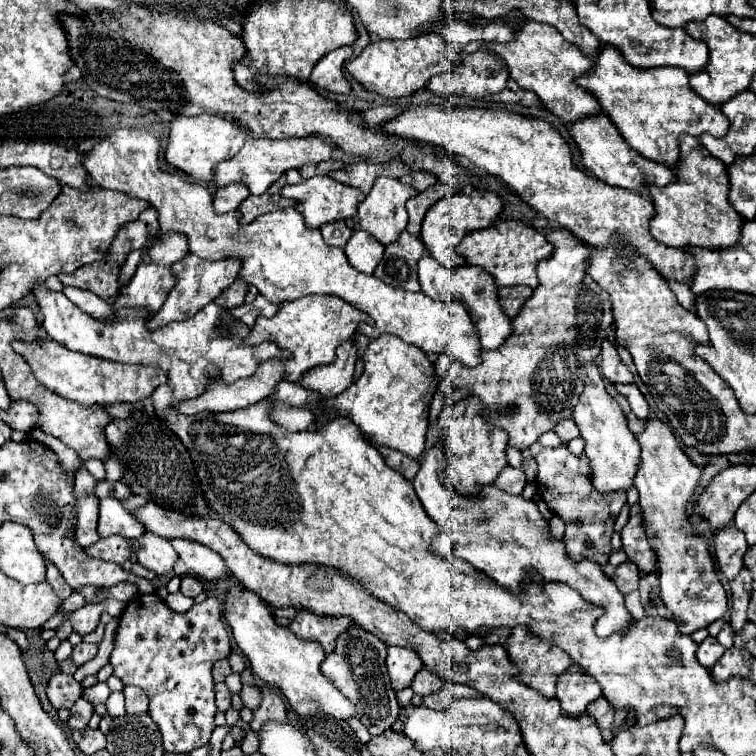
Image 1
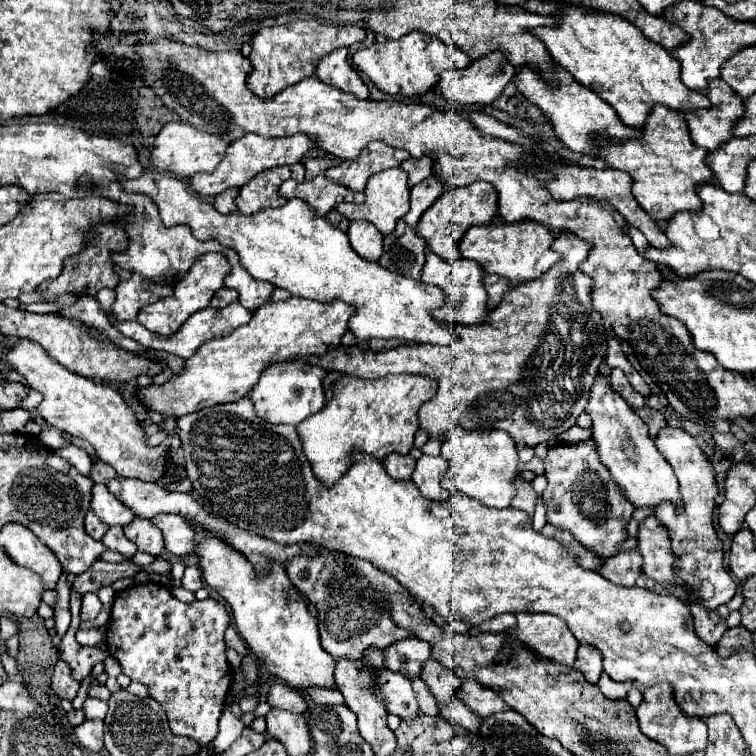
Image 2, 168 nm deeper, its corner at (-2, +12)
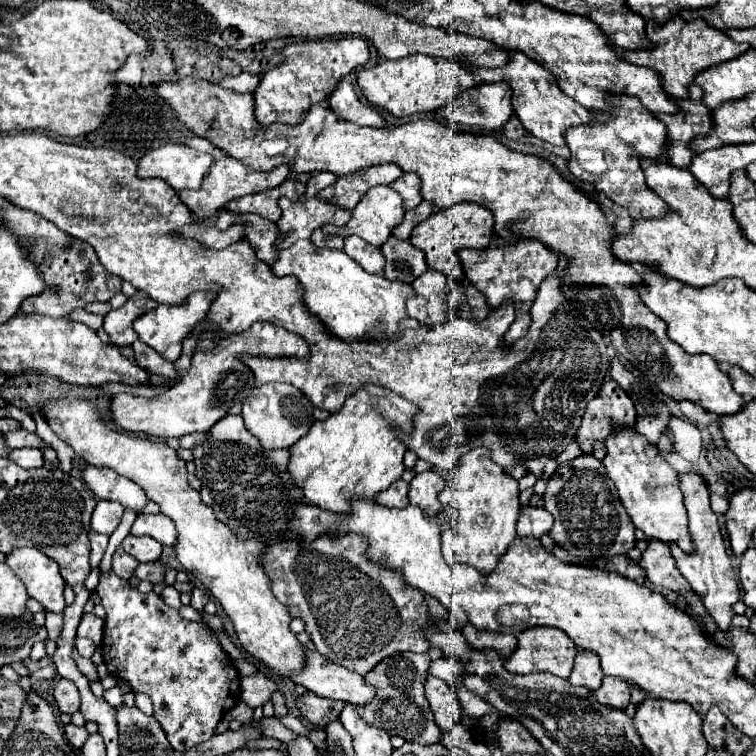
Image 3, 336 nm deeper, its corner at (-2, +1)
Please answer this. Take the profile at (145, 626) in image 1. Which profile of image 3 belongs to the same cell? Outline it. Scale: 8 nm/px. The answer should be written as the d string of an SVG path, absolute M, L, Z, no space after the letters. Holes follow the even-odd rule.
M101 571L97 595L105 607L105 635L103 635L103 659L109 673L125 681L131 691L147 693L155 707L155 719L163 727L171 747L175 751L187 751L215 735L215 727L221 717L239 703L239 671L223 653L213 631L201 623L185 621L177 609L163 603L155 593L141 593L129 581L119 579L111 571Z

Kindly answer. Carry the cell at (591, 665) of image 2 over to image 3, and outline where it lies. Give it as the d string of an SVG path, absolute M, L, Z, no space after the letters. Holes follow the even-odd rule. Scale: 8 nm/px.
M579 651L575 657L575 667L569 677L569 683L595 691L597 687L601 687L601 679L603 673L597 655L593 655L593 651Z

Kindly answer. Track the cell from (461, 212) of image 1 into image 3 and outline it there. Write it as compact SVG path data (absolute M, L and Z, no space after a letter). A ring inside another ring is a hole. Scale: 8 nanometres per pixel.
M459 203L449 211L433 213L429 219L419 223L411 233L411 245L425 253L427 265L435 271L441 271L447 281L455 287L459 285L465 275L459 263L457 253L461 249L487 249L493 239L493 215L487 207L477 207L477 203Z

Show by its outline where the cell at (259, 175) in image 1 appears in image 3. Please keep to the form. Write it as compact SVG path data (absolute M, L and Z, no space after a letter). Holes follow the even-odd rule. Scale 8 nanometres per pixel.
M227 157L227 159L215 161L209 167L209 171L207 171L207 175L205 175L203 185L201 185L199 191L197 189L195 191L181 191L179 199L191 209L191 213L197 219L203 219L203 217L211 217L217 211L221 211L225 207L225 203L231 201L231 199L279 187L287 179L287 175L289 175L289 167L277 167L273 171L269 171L269 173L255 173L255 171L249 171L249 167L245 167L241 161L237 161L233 157Z

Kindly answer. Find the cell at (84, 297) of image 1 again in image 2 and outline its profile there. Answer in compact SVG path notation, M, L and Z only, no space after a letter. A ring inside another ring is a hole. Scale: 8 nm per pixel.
M101 288L101 290L95 294L95 298L97 298L99 306L105 310L109 322L111 322L111 324L113 324L123 336L137 340L137 342L139 342L141 346L145 346L145 348L165 350L165 352L175 354L175 356L181 356L181 358L185 358L185 360L191 358L203 342L211 342L213 338L229 336L235 328L239 328L239 326L243 326L243 324L249 324L249 320L253 318L253 310L245 308L239 300L235 300L235 302L231 302L231 304L225 306L225 308L213 308L213 306L207 306L207 308L203 308L203 310L197 310L195 314L189 316L189 320L187 320L177 332L173 332L171 336L159 336L159 334L149 332L147 328L143 328L139 322L119 322L119 320L113 316L111 308L113 308L113 302L115 302L115 290L111 290L111 288Z

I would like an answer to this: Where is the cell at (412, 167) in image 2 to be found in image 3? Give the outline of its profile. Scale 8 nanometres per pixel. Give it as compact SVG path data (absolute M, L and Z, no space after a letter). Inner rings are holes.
M403 173L397 181L389 185L393 191L397 191L403 199L405 209L415 209L423 199L421 199L421 181L413 173Z

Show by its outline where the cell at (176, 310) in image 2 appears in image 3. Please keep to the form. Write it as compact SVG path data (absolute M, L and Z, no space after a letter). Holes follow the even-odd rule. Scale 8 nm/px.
M197 291L193 293L181 307L169 307L169 305L157 305L155 309L143 313L139 319L135 319L133 327L143 343L153 347L159 355L163 355L167 361L177 361L181 355L181 341L193 331L193 327L205 319L211 303L215 299L215 293L211 291Z

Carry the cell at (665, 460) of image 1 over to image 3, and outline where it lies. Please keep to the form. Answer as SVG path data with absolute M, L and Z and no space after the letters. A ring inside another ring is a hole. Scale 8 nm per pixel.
M681 473L681 491L685 495L685 507L689 511L689 531L693 539L693 555L685 555L679 547L671 547L675 567L679 573L689 581L693 591L701 597L707 613L715 619L717 627L727 631L731 627L733 617L733 603L741 599L741 591L731 567L731 559L727 555L727 547L723 541L723 535L717 525L717 515L711 511L709 505L709 491L705 485L705 479L699 473Z

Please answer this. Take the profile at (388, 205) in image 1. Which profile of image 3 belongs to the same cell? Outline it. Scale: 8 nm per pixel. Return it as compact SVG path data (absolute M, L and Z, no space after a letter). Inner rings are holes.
M371 187L351 211L347 225L335 227L329 223L323 227L323 231L339 237L357 235L367 243L381 247L385 239L391 237L391 229L401 223L403 213L405 209L401 205L401 197L391 187Z

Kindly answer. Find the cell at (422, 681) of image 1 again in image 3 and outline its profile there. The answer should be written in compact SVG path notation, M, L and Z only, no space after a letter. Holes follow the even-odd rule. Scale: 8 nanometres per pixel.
M429 675L425 683L425 695L441 731L449 731L453 725L461 721L463 713L457 691L447 681Z

